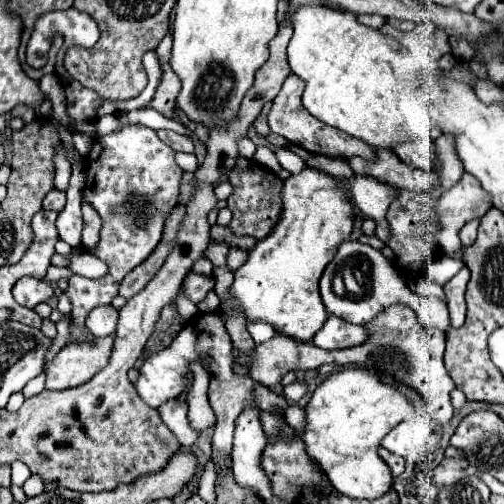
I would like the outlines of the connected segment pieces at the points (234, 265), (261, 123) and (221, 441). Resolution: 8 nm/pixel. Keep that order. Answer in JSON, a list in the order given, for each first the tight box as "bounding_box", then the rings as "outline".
[{"bounding_box":[227,249,249,271],"outline":[[[231,249],[229,255],[227,255],[227,267],[229,267],[231,271],[239,269],[239,267],[247,261],[247,255],[249,255],[249,251],[243,251],[243,249]]]},{"bounding_box":[255,103,271,137],"outline":[[[267,103],[267,105],[263,107],[261,115],[259,115],[259,117],[257,117],[257,121],[255,121],[255,129],[257,129],[257,133],[259,133],[259,135],[263,135],[263,137],[267,137],[267,135],[271,133],[271,129],[269,129],[269,125],[267,125],[269,109],[271,109],[271,103]]]},{"bounding_box":[137,313,288,459],"outline":[[[199,313],[191,323],[185,325],[185,329],[175,337],[175,341],[163,349],[161,353],[153,353],[139,369],[139,379],[137,379],[137,393],[139,397],[153,409],[159,409],[165,401],[179,397],[185,391],[185,377],[191,373],[189,363],[197,361],[205,367],[205,357],[209,357],[209,403],[217,415],[217,425],[215,425],[215,435],[213,435],[213,457],[227,459],[231,457],[229,449],[233,447],[233,429],[235,429],[235,419],[237,413],[241,413],[245,407],[255,405],[261,410],[268,411],[272,414],[283,414],[288,403],[284,396],[277,395],[261,383],[237,375],[233,369],[233,345],[231,337],[223,325],[223,319],[219,313]]]}]

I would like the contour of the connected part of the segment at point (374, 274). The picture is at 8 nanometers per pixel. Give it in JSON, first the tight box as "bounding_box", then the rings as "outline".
{"bounding_box":[321,241,449,331],"outline":[[[343,241],[339,245],[335,259],[325,267],[321,277],[321,297],[329,313],[353,325],[365,325],[389,305],[403,303],[417,313],[421,325],[433,325],[439,331],[449,331],[447,305],[439,299],[427,299],[411,293],[403,281],[401,269],[381,251],[359,241]]]}

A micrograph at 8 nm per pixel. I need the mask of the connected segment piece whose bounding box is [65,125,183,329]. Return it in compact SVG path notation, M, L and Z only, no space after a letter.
M125 125L125 129L119 129L117 133L97 137L91 153L85 157L85 173L87 173L87 193L83 193L83 201L87 201L103 219L101 239L93 253L109 265L109 273L99 279L85 279L81 275L73 275L69 279L69 287L65 293L73 305L71 323L77 325L79 329L85 327L85 319L89 311L95 309L97 305L109 305L117 295L121 279L151 255L151 251L161 239L161 231L167 215L177 205L179 185L183 175L181 167L175 163L175 151L162 142L153 129L145 125Z

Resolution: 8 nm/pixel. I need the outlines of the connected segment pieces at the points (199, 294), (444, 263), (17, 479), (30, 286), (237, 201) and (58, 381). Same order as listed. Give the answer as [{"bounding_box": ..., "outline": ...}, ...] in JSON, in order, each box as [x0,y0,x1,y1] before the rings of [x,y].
[{"bounding_box":[183,271,215,303],"outline":[[[193,271],[185,277],[185,285],[183,285],[185,295],[187,295],[193,303],[203,301],[205,295],[207,295],[209,291],[213,291],[213,287],[215,287],[213,275],[197,275],[197,273],[193,273]]]},{"bounding_box":[425,257,463,287],"outline":[[[439,257],[439,259],[435,259],[429,265],[429,269],[425,271],[425,275],[427,275],[429,281],[433,281],[433,283],[437,283],[437,285],[443,287],[461,267],[463,267],[461,261],[455,261],[455,259],[449,259],[449,257]]]},{"bounding_box":[11,461,31,485],"outline":[[[15,461],[13,465],[13,475],[11,475],[11,483],[13,485],[23,485],[25,481],[27,481],[27,477],[31,475],[31,471],[29,471],[29,467],[25,465],[25,463],[21,463],[21,461]]]},{"bounding_box":[13,277,53,309],"outline":[[[21,277],[13,287],[13,297],[19,305],[33,309],[39,303],[45,303],[53,297],[53,287],[47,281],[33,279],[33,277]]]},{"bounding_box":[227,159,283,241],"outline":[[[237,159],[237,165],[229,171],[229,183],[233,185],[233,193],[227,199],[227,207],[233,211],[233,219],[229,223],[229,229],[235,235],[249,235],[257,241],[265,239],[267,233],[273,231],[281,217],[281,189],[283,181],[271,173],[269,169],[261,167],[257,161],[249,159]]]},{"bounding_box":[45,335,115,391],"outline":[[[115,335],[95,337],[93,341],[73,341],[67,343],[53,363],[45,369],[47,385],[45,389],[63,391],[87,383],[95,373],[99,373],[111,357]]]}]

